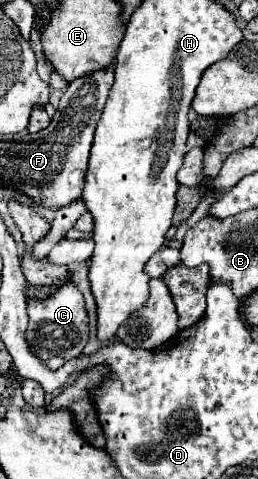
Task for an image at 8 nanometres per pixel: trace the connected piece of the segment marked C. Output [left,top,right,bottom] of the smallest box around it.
[28,283,88,361]

